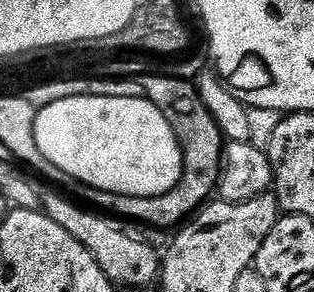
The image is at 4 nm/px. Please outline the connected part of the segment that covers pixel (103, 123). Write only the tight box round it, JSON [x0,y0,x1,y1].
[33,95,185,198]

